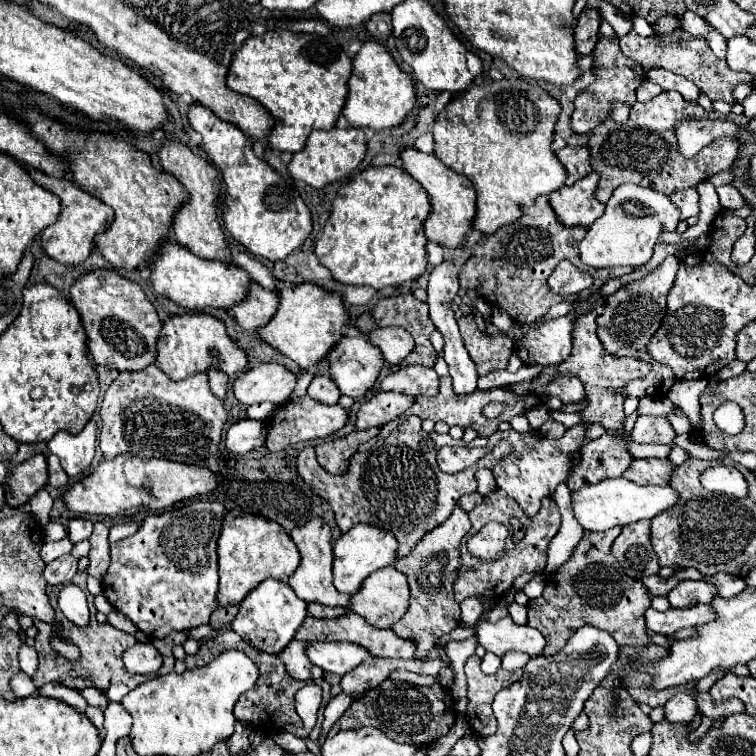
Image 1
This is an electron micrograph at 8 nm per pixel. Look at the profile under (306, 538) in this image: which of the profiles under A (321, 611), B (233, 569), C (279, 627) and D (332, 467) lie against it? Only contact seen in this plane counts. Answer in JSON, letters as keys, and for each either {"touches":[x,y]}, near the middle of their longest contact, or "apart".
{"A":{"touches":[328,605]},"B":{"touches":[297,551]},"C":{"touches":[295,593]},"D":"apart"}

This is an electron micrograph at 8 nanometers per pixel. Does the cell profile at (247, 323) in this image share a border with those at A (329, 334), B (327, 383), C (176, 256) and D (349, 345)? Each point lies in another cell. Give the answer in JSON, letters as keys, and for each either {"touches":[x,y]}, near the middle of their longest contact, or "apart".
{"A":{"touches":[273,316]},"B":"apart","C":{"touches":[244,299]},"D":"apart"}

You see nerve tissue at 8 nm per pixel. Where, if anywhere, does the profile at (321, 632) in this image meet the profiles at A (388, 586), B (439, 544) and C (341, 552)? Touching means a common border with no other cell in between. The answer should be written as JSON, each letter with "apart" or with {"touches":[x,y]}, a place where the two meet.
{"A":{"touches":[367,622]},"B":{"touches":[405,639]},"C":"apart"}

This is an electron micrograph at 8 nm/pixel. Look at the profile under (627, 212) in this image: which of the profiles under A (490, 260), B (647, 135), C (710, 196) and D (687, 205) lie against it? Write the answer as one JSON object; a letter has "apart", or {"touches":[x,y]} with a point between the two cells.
{"A":{"touches":[594,267]},"B":{"touches":[637,184]},"C":{"touches":[663,232]},"D":{"touches":[675,207]}}

